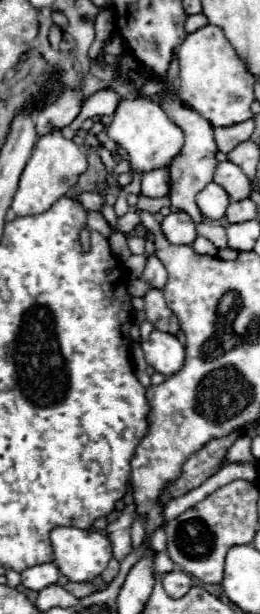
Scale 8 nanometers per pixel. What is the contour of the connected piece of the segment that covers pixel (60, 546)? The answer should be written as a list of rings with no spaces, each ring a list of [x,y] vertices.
[[[54,528],[50,534],[54,548],[54,564],[72,582],[90,582],[102,574],[112,558],[112,544],[104,532],[80,530],[80,528]]]

